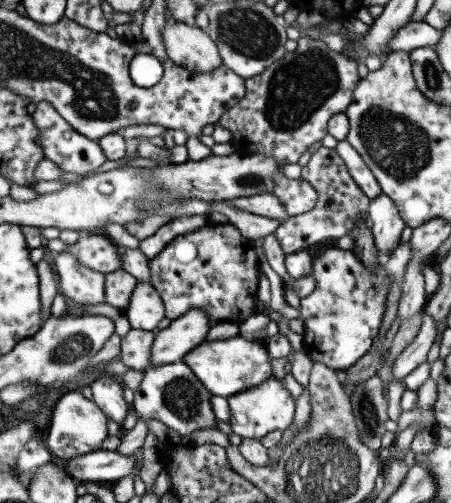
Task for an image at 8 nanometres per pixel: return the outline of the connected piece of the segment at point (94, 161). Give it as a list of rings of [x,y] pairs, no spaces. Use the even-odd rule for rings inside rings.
[[[48,102],[36,103],[34,111],[30,114],[32,122],[37,127],[36,145],[43,151],[43,159],[56,164],[62,173],[72,173],[84,177],[90,172],[100,168],[106,158],[96,141],[89,140],[74,131],[68,123],[48,104]]]

